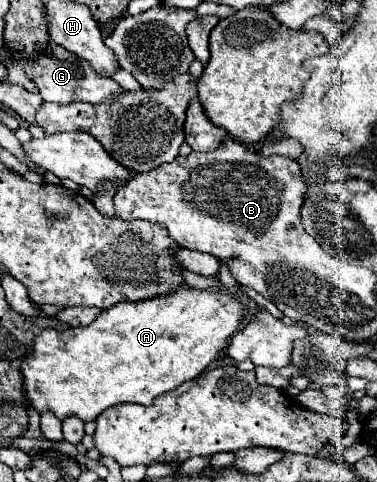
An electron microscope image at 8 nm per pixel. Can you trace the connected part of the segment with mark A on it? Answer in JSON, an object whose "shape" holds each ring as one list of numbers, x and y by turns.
{"shape":[[189,285,177,287,167,295,157,295,141,301,119,301,109,309,103,309,99,317,87,327,75,329,45,329,37,335,31,353,21,365,23,385,31,407,39,413,53,411,59,419,77,415,83,421,95,421,95,417,119,403,151,405,155,397,173,391,185,381,201,375,217,353,227,345,231,335,245,319,247,307,233,297,227,289,195,289]]}

